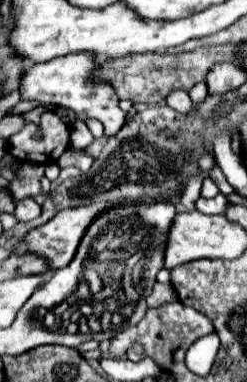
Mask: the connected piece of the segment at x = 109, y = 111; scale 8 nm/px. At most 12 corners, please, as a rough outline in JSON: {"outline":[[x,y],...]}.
{"outline":[[55,57],[25,67],[21,99],[123,127],[115,91],[89,81],[95,57]]}

